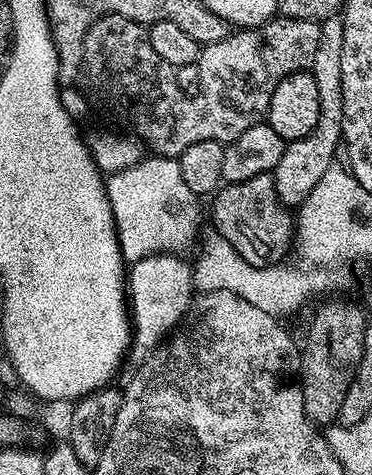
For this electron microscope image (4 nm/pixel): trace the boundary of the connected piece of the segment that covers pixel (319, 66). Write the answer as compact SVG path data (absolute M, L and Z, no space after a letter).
M332 16L322 19L317 40L317 53L309 68L317 84L317 100L321 100L321 112L317 116L317 128L309 136L301 136L287 143L281 160L273 172L279 201L288 208L298 208L313 192L317 180L335 161L339 142L343 141L343 93L341 92L341 48L345 42L342 17Z

